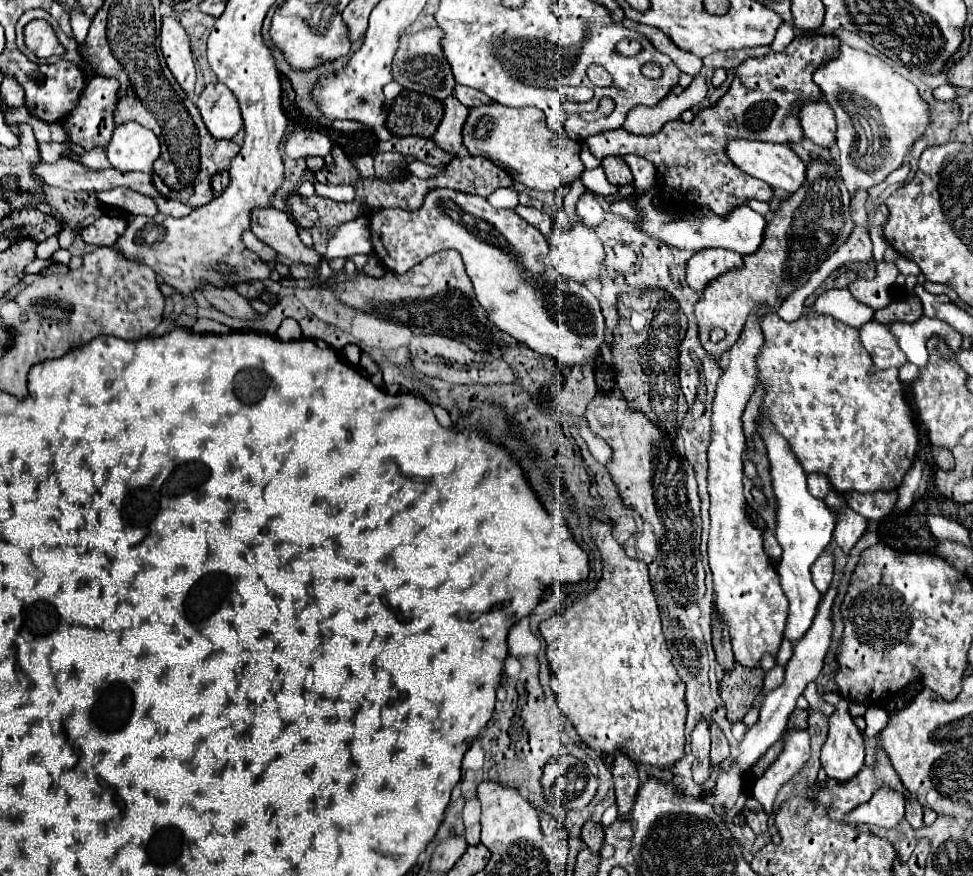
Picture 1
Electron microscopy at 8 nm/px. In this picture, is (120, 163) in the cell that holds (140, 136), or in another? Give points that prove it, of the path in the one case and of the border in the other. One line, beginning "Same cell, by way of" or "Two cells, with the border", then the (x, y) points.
Same cell, by way of (122, 159)

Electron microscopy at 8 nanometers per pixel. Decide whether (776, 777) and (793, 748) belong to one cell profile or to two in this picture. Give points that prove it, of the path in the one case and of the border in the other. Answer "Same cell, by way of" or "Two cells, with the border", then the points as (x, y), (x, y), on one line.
Same cell, by way of (782, 767)

